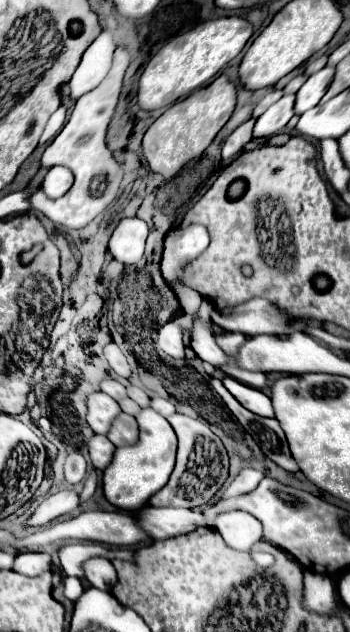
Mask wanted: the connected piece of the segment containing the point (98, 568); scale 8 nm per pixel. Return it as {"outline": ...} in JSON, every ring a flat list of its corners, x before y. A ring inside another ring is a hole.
{"outline":[[92,557,82,563,82,571,84,571,84,579,98,589,108,591,116,583,116,569,110,563,110,559]]}

